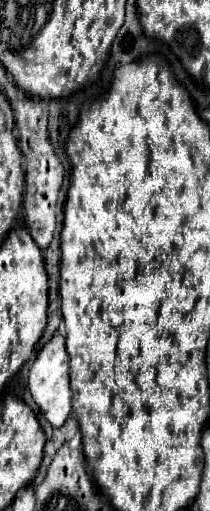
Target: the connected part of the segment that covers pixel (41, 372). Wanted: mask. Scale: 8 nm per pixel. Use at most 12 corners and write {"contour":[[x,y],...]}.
{"contour":[[62,334],[42,346],[28,388],[60,428],[72,412],[70,358]]}

